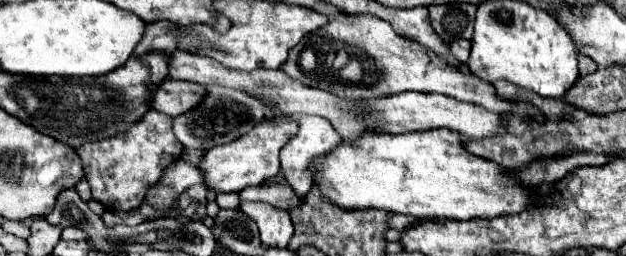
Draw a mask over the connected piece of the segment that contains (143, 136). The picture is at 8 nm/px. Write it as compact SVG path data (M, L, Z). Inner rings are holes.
M150 109L144 119L132 125L126 133L98 143L86 143L82 149L76 149L92 187L92 199L112 211L140 209L148 189L158 183L172 161L182 157L182 151L182 143L172 133L172 117L154 109Z

